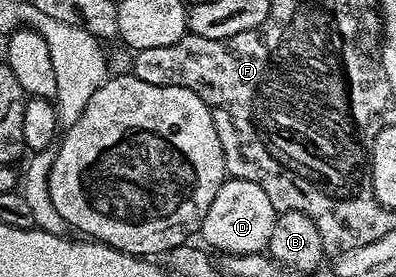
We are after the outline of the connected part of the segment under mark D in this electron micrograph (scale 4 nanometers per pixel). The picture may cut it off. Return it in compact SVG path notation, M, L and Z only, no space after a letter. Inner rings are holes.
M224 179L222 186L217 190L217 198L213 198L213 206L209 206L209 214L205 214L203 219L201 237L203 236L204 242L202 243L208 249L216 248L219 254L228 256L254 252L266 253L269 234L273 234L276 215L273 202L269 202L265 190L261 190L257 182Z

